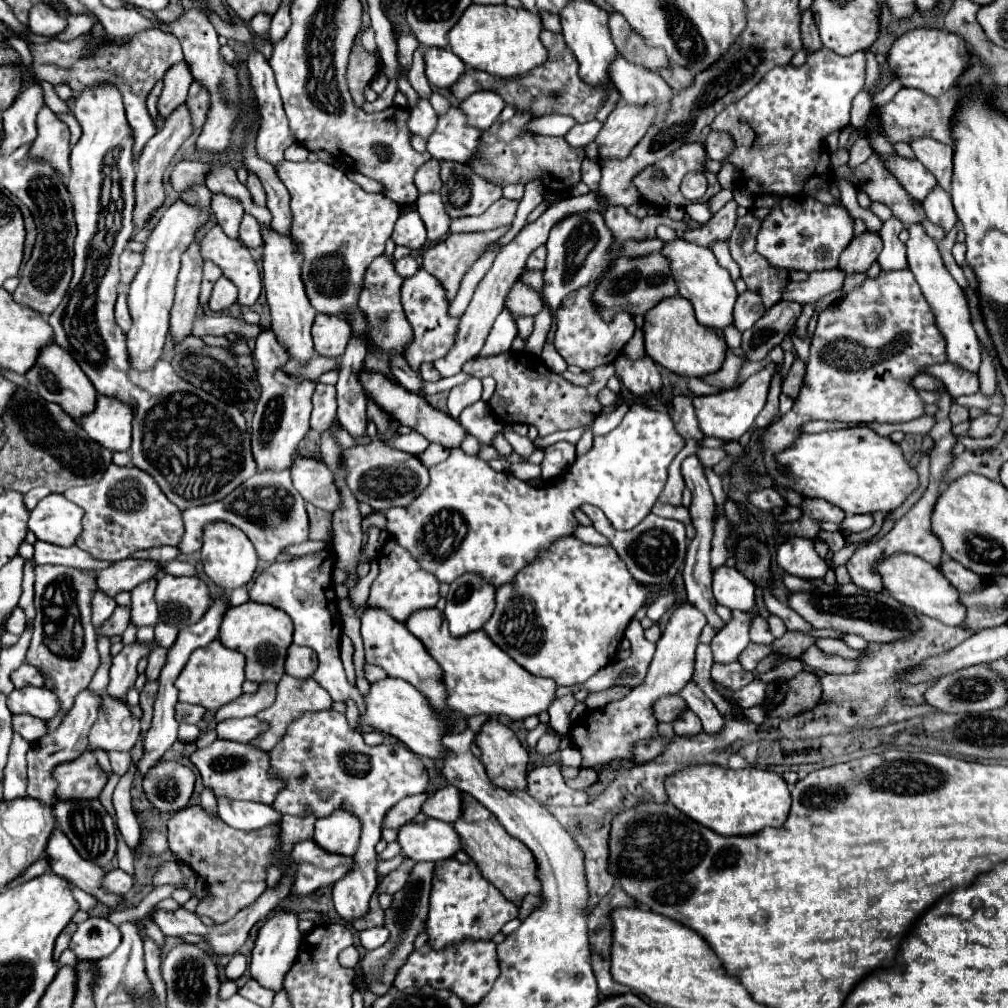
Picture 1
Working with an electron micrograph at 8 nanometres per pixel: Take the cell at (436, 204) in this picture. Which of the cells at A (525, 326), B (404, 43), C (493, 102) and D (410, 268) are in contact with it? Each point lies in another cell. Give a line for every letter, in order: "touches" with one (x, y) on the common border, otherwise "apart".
A: apart
B: apart
C: apart
D: apart

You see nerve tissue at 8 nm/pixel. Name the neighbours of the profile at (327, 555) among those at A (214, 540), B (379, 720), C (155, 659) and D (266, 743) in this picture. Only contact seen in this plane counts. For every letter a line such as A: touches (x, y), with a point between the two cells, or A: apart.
A: touches (253, 578)
B: touches (364, 707)
C: apart
D: touches (323, 687)

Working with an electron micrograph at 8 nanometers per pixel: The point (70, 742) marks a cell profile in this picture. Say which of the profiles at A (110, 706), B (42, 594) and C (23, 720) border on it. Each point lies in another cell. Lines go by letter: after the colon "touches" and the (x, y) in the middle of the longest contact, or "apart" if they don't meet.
A: touches (93, 723)
B: touches (66, 711)
C: touches (39, 738)

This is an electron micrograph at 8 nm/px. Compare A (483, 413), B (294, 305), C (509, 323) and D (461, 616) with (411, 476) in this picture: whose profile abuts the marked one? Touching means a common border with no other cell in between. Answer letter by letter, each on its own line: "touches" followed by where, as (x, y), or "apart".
A: apart
B: apart
C: apart
D: apart

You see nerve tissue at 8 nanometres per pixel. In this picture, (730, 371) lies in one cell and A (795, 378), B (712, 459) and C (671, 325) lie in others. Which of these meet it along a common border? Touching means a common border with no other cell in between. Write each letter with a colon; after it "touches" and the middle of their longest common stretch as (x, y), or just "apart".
A: apart
B: apart
C: touches (720, 367)

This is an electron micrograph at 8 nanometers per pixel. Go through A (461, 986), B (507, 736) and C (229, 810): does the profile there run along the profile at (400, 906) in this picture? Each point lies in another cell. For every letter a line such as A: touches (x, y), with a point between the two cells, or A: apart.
A: touches (401, 967)
B: apart
C: apart

